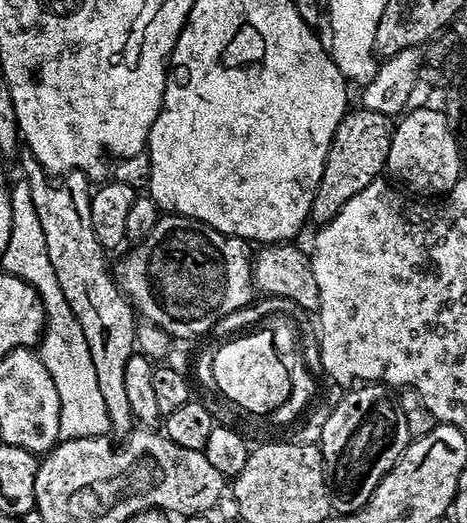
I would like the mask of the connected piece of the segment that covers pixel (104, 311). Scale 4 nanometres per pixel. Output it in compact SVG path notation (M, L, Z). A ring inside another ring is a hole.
M25 151L20 154L24 180L29 181L31 200L39 215L47 241L48 258L55 267L56 278L63 289L63 296L75 311L83 336L87 338L87 351L91 351L91 363L99 382L99 392L107 406L109 428L118 438L133 432L135 422L131 402L127 399L127 359L137 348L137 322L135 310L129 298L117 286L114 270L109 269L107 251L95 239L95 227L91 227L91 181L84 173L76 171L64 175L47 173L45 168Z

